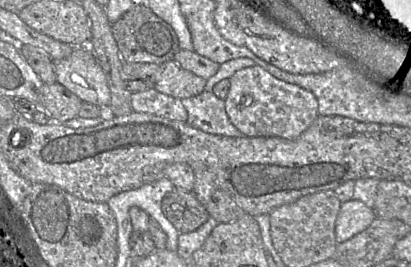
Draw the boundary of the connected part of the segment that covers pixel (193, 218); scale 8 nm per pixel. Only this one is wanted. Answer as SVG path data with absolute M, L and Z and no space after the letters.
M176 187L163 198L162 210L180 234L195 231L210 217L193 192Z

